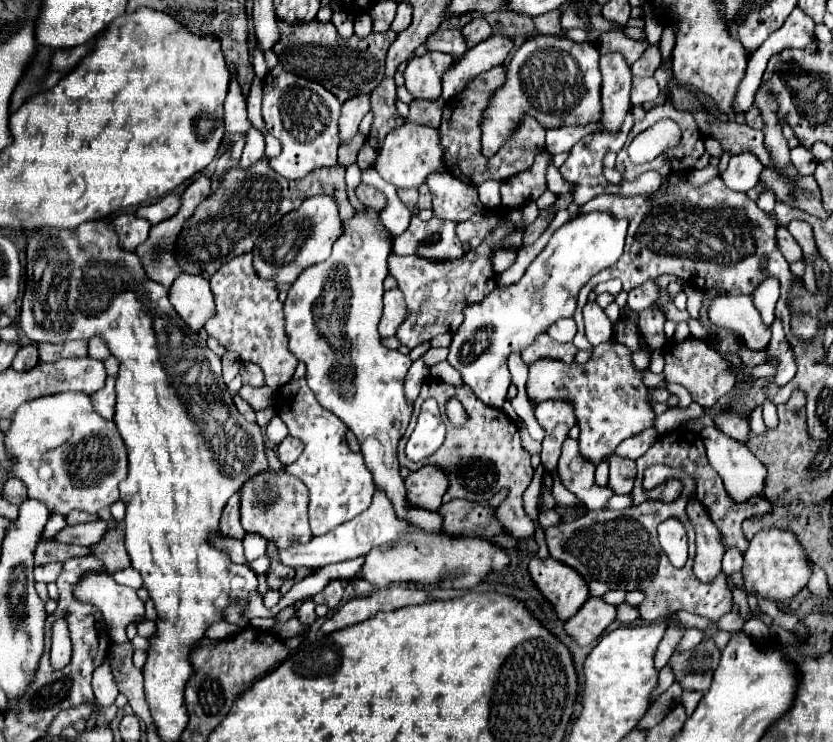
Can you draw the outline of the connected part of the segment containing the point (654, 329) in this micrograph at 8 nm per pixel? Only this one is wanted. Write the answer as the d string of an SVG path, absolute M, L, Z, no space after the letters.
M649 306L639 312L637 326L639 326L641 334L645 336L647 344L651 346L651 350L663 348L667 344L665 334L663 334L663 320L665 320L664 314L659 312L655 306Z

